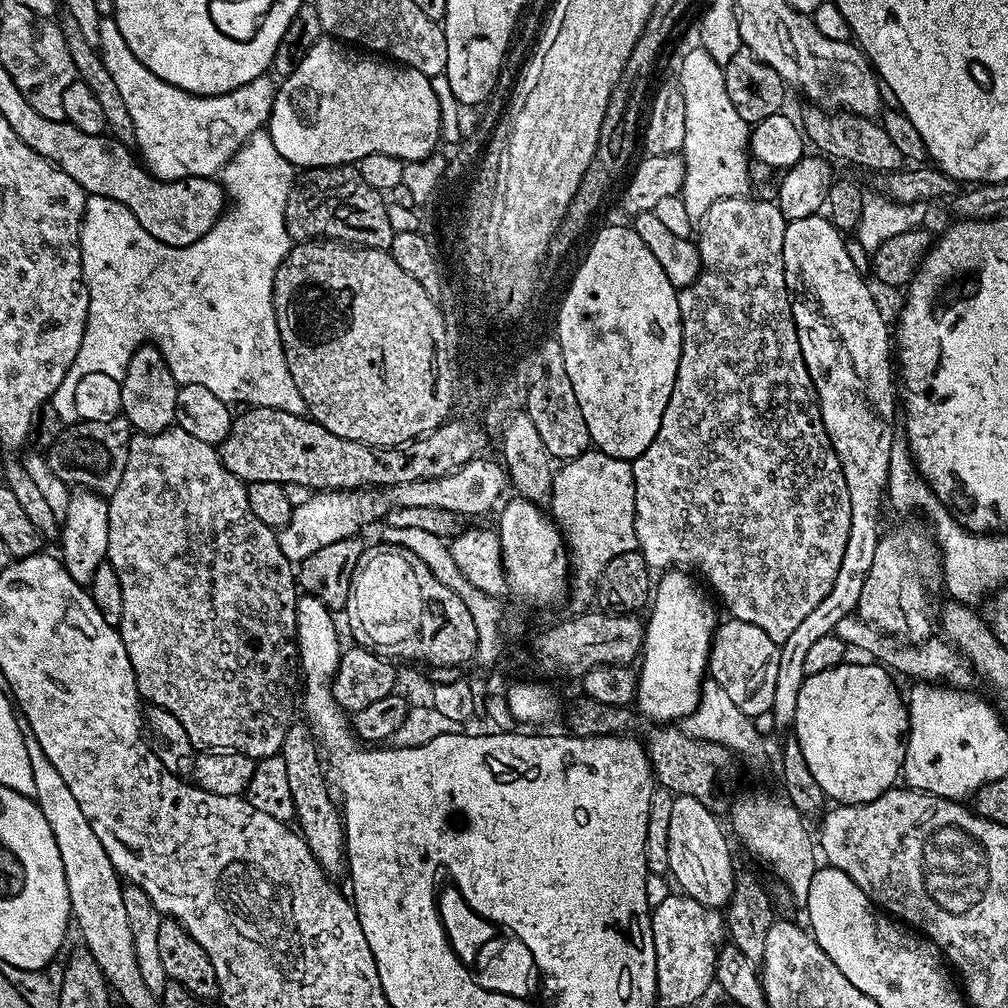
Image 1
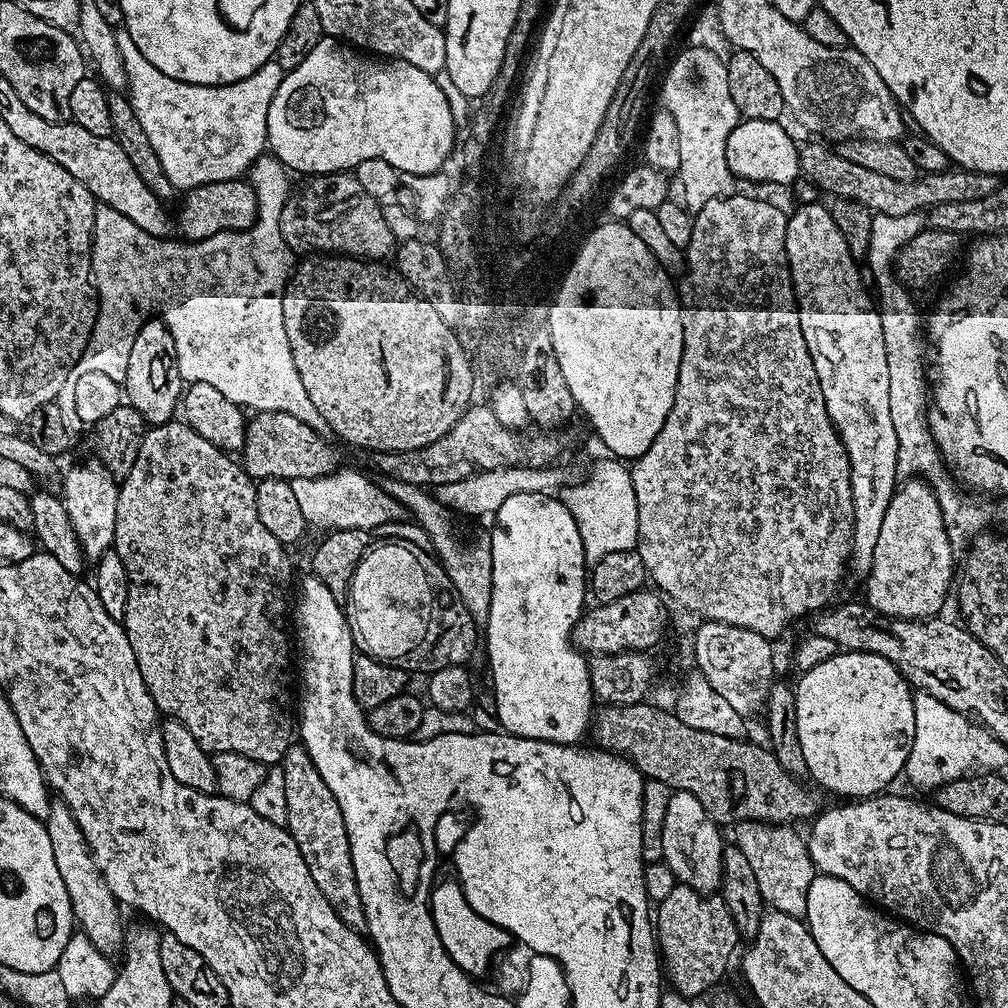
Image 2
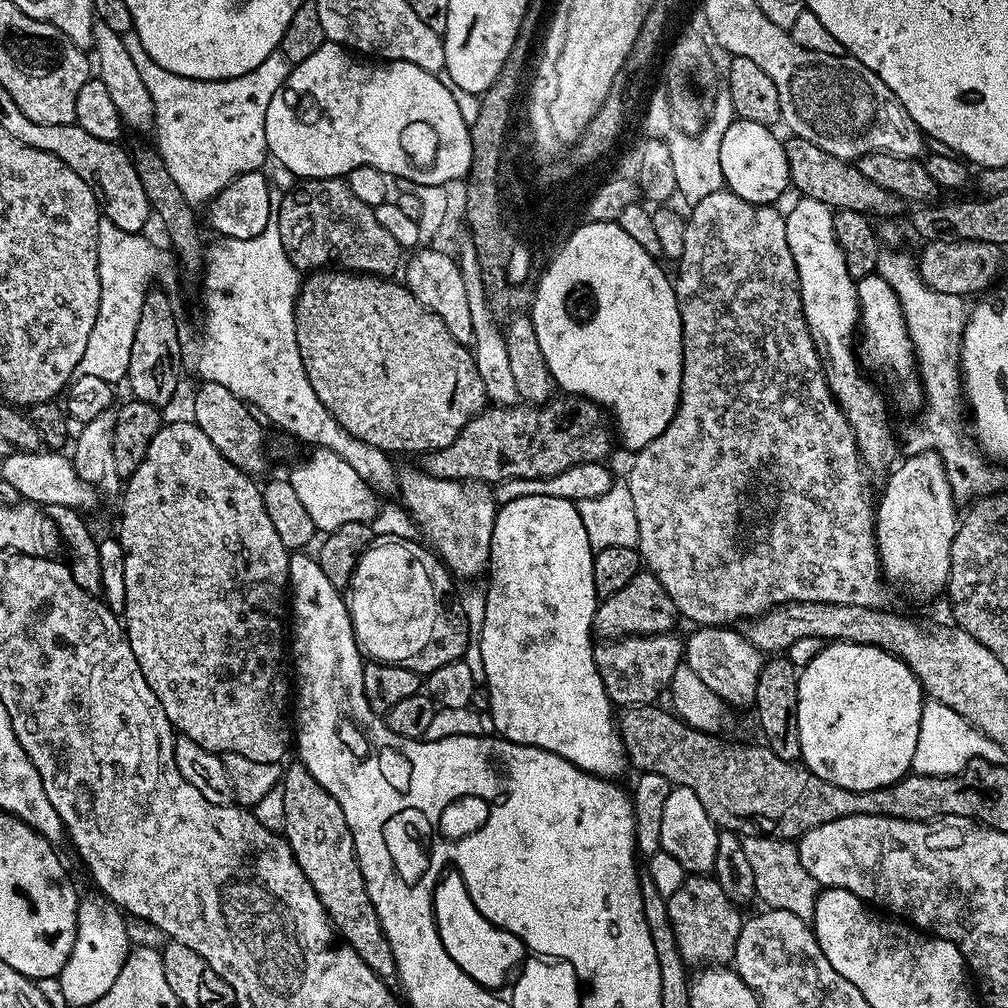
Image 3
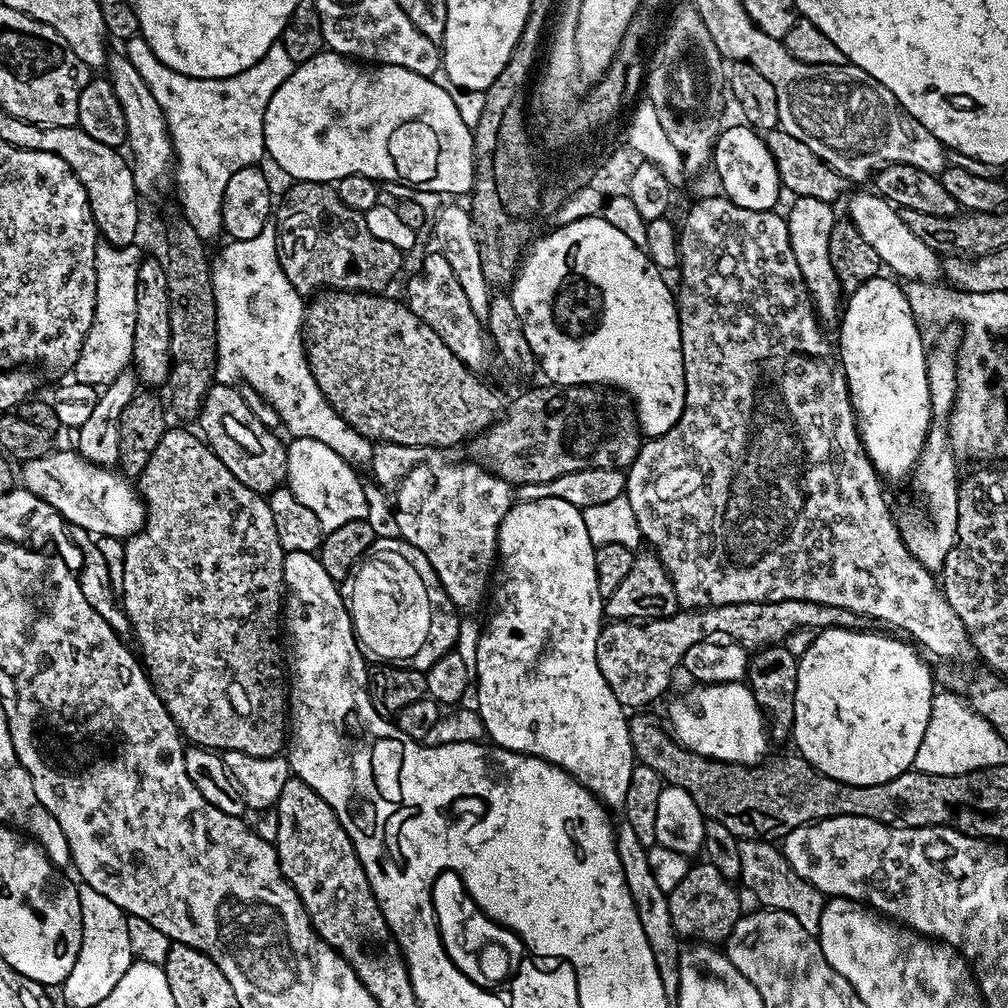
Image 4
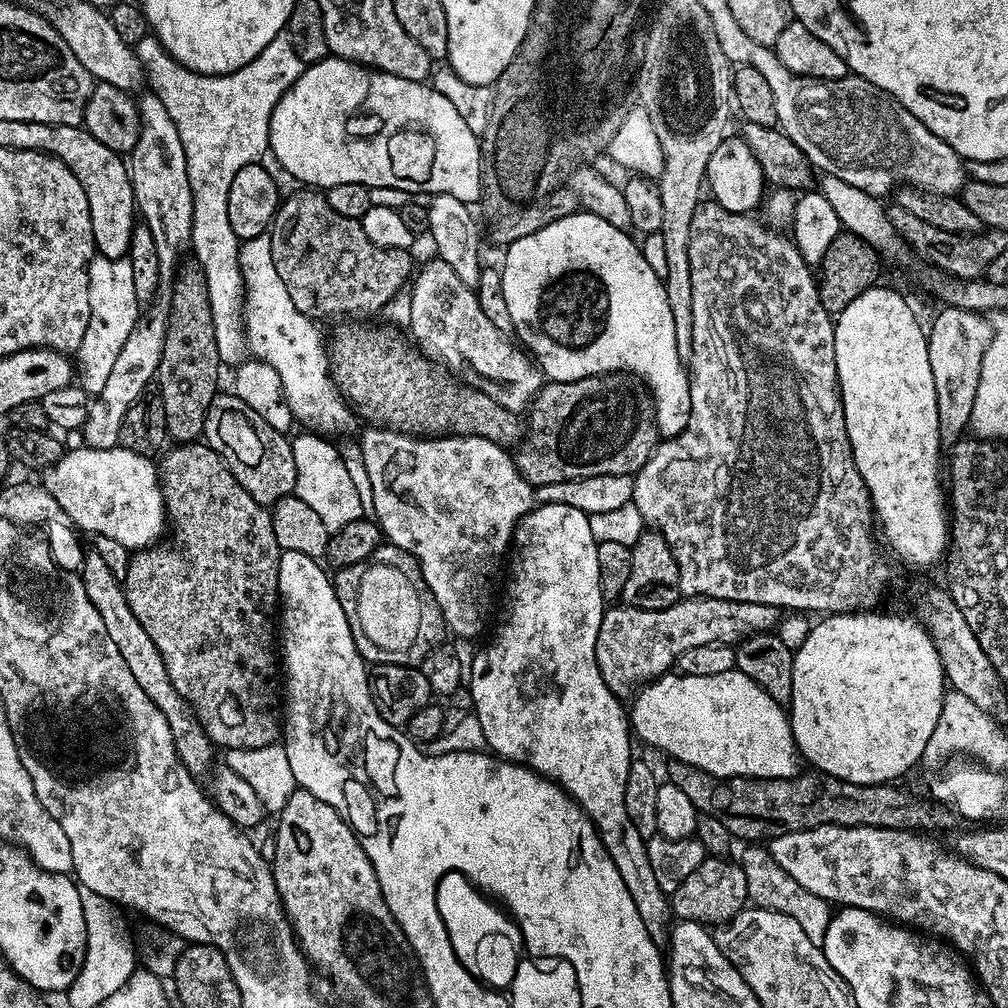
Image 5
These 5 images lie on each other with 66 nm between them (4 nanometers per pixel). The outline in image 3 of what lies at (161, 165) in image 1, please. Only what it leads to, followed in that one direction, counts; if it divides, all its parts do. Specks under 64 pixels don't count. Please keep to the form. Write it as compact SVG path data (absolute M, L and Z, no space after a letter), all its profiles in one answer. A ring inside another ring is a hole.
M125 32L123 38L126 51L130 53L138 74L142 74L142 82L146 82L146 90L154 102L154 147L163 158L175 185L182 190L186 202L193 206L207 205L232 180L265 167L264 159L267 161L270 156L266 142L266 110L270 106L270 98L278 94L290 71L288 59L282 53L278 50L272 52L262 62L258 62L254 70L229 80L195 80L162 70L162 66L158 66L158 62L146 54L136 32Z

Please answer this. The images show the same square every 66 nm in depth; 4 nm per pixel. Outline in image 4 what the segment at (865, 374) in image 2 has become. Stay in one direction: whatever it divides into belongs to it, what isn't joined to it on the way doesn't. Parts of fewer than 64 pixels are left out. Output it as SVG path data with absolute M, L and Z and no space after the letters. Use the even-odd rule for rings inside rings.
M795 197L791 201L792 209L786 212L788 221L788 233L790 234L790 246L794 250L794 258L798 258L798 270L802 270L802 278L808 287L808 293L812 296L812 304L816 307L816 314L821 321L835 321L842 312L842 291L834 266L830 262L830 249L828 239L831 227L834 226L837 213L832 204L822 202L818 198Z

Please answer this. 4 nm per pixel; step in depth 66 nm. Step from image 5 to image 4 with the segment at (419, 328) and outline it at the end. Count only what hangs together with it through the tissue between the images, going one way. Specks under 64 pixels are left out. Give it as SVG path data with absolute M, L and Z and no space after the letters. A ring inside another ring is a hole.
M432 250L421 262L420 269L409 278L406 303L419 320L426 322L426 326L430 326L430 330L434 330L434 334L438 334L438 338L442 338L442 342L454 350L456 357L466 367L480 370L487 362L490 336L485 321L479 320L474 314L462 285L454 275L454 269L439 250Z

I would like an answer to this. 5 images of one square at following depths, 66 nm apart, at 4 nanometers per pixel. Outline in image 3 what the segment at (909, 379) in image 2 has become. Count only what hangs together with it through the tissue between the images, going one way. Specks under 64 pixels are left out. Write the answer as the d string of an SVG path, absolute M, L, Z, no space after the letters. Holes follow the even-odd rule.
M898 250L881 251L874 272L888 283L890 290L894 290L894 298L898 298L902 308L906 330L914 349L914 364L918 369L924 404L924 413L909 426L904 440L902 436L903 447L905 444L909 448L907 451L912 454L938 453L953 493L960 494L963 488L968 487L984 488L980 490L1003 489L1000 488L1004 484L1003 470L995 463L986 462L969 433L960 429L960 412L956 409L956 396L958 400L963 395L960 337L970 315L969 301L960 295L936 292L923 282L912 256L910 258L904 252L894 251Z

